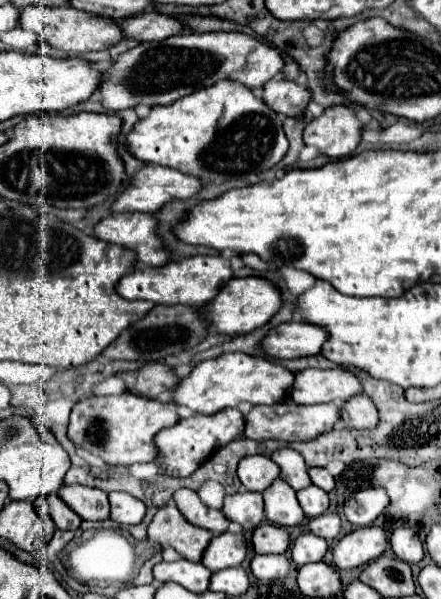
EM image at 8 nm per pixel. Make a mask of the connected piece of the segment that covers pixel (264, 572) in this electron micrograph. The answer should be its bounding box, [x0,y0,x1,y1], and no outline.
[249,555,289,579]

